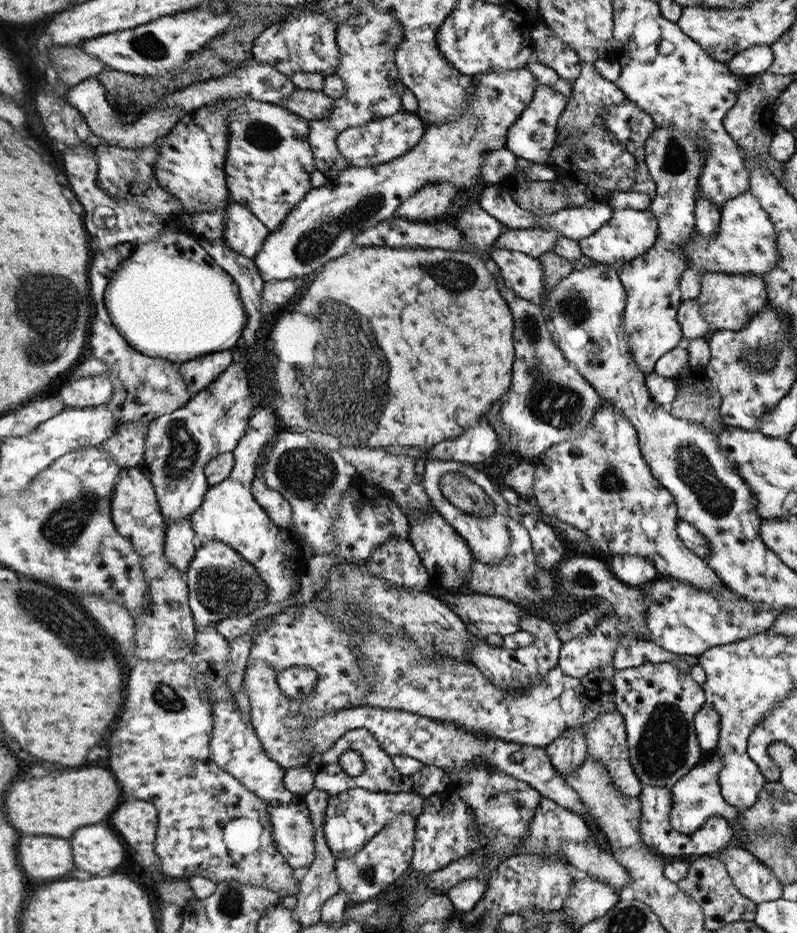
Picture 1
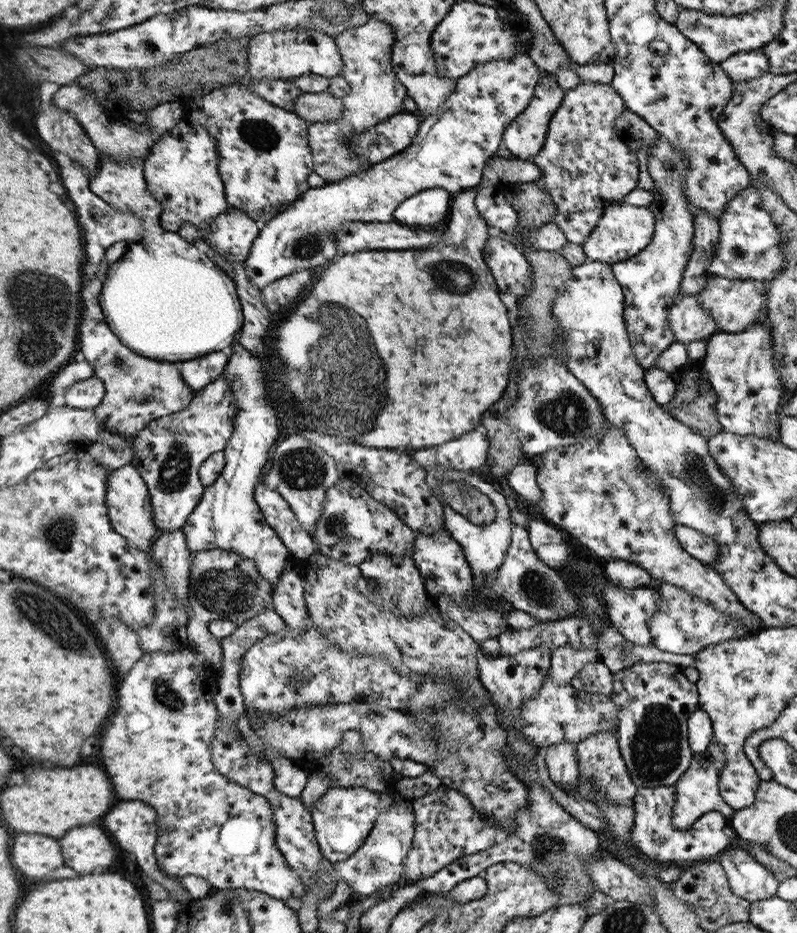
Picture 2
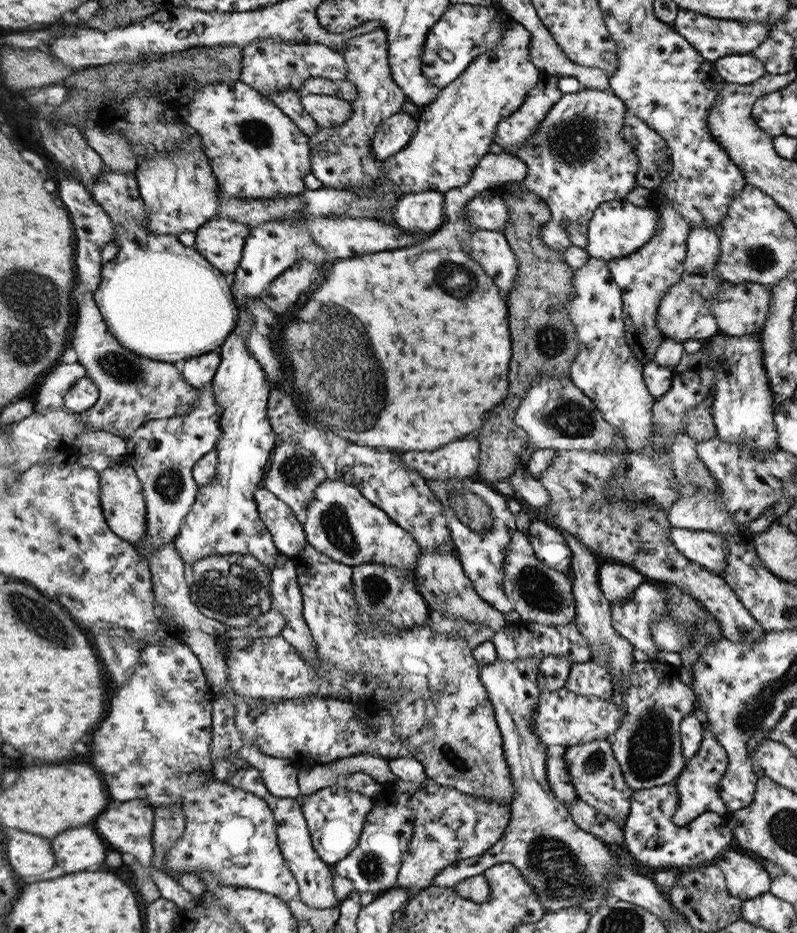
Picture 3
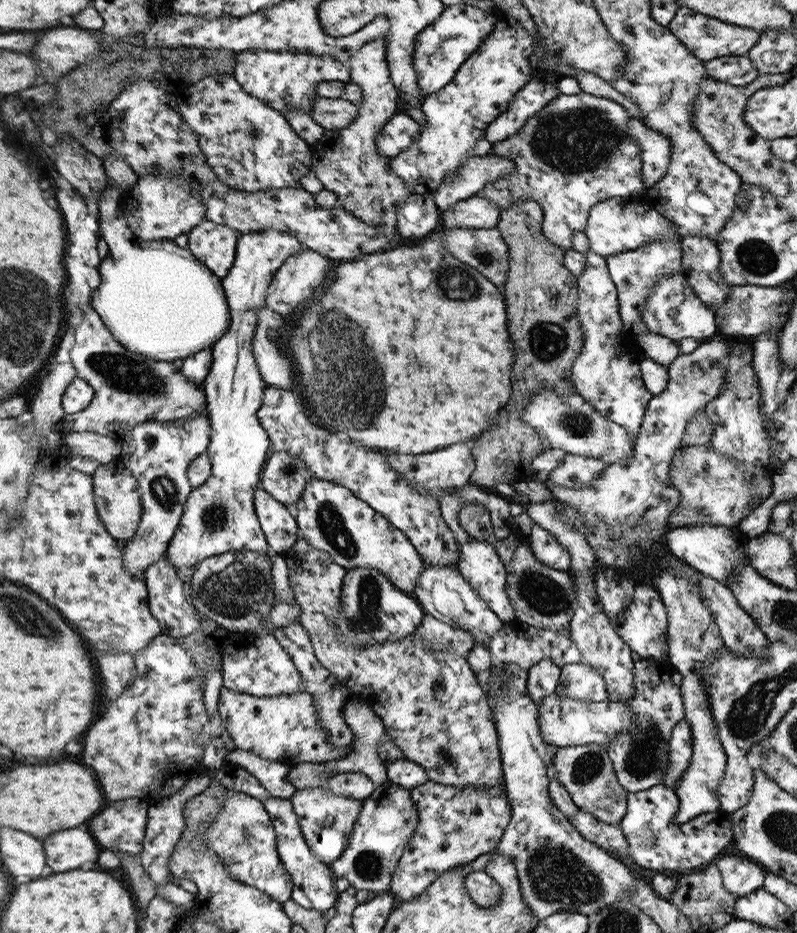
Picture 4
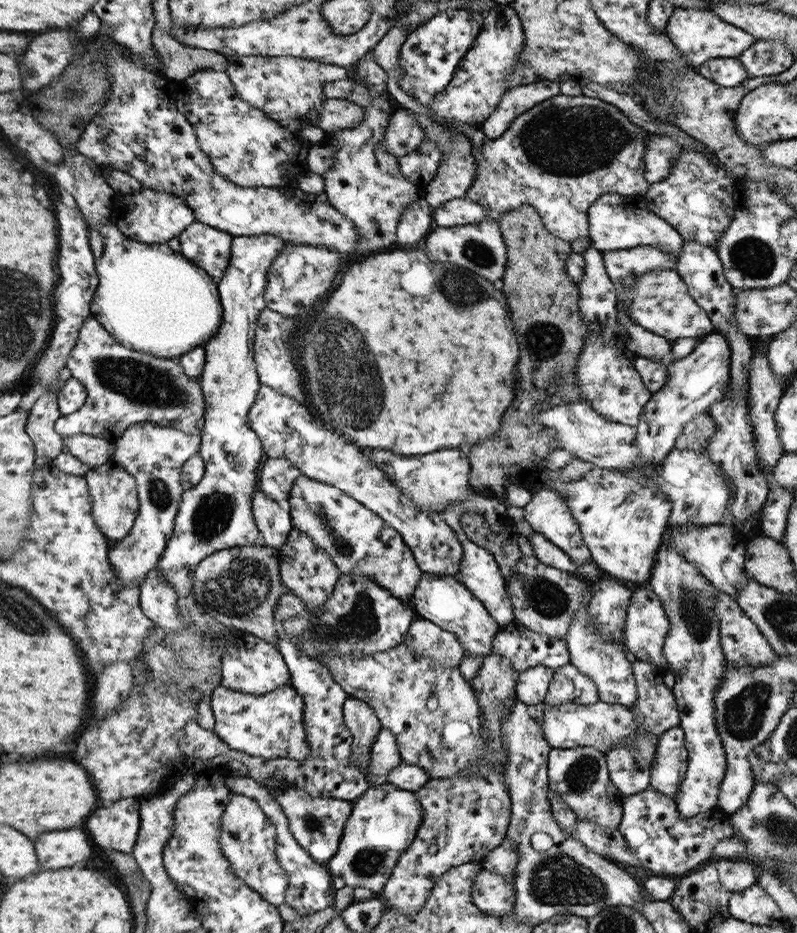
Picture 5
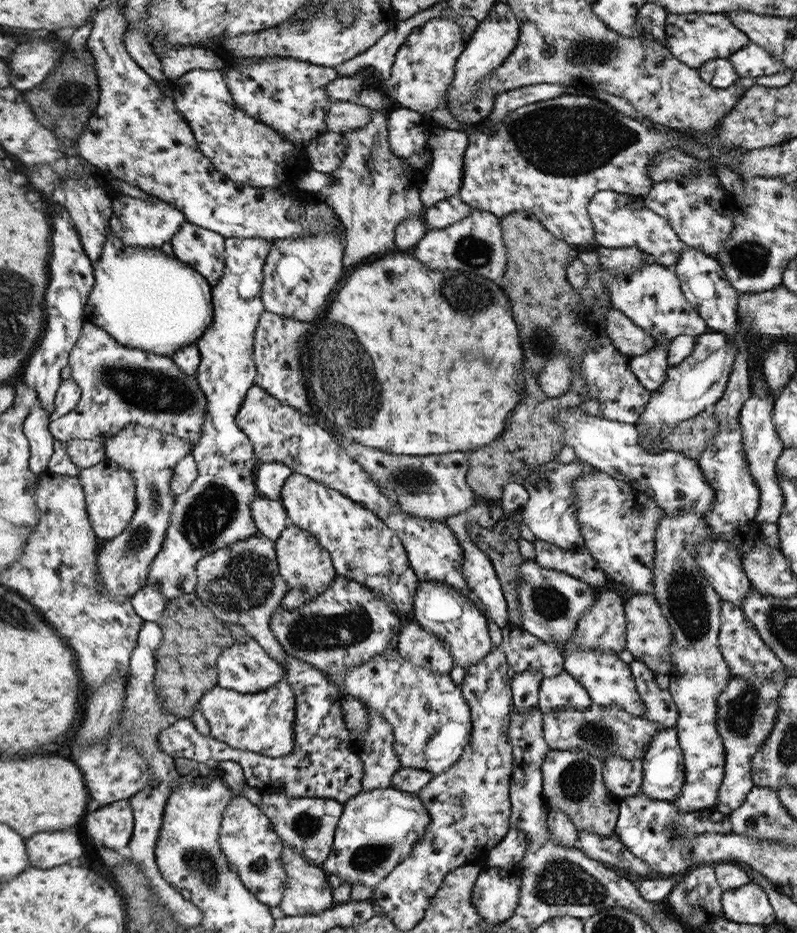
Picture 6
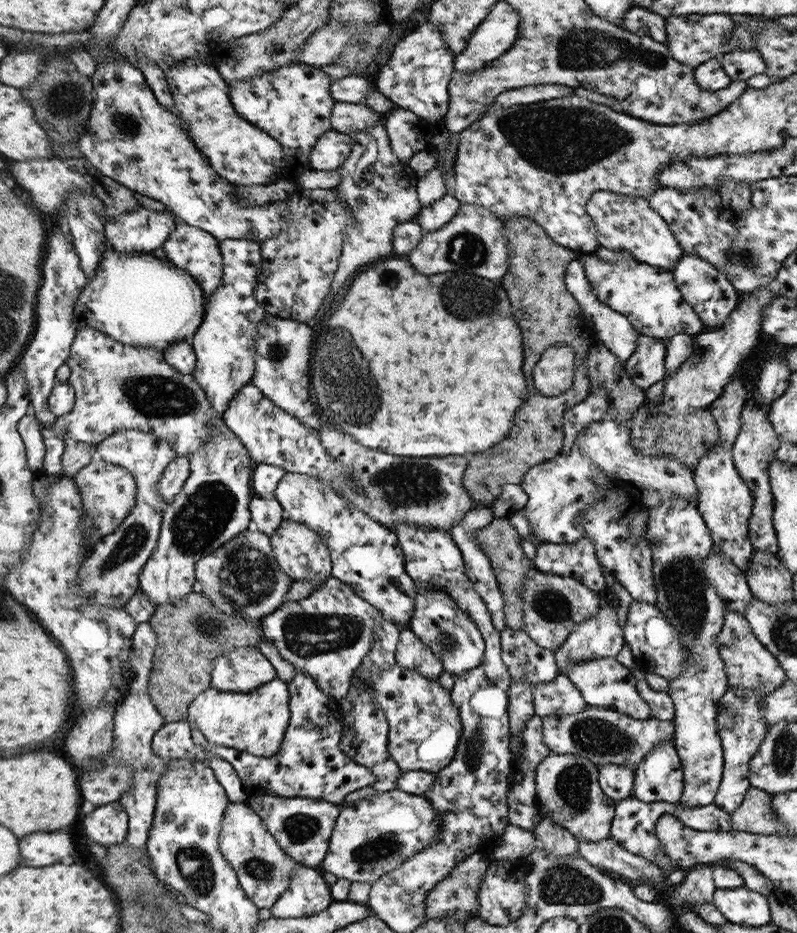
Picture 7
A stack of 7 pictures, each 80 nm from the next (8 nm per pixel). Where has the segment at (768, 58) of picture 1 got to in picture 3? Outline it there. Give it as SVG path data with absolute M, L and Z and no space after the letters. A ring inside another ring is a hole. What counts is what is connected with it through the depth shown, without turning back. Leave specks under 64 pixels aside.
M751 53L733 54L712 63L726 83L750 84L767 72L764 61Z

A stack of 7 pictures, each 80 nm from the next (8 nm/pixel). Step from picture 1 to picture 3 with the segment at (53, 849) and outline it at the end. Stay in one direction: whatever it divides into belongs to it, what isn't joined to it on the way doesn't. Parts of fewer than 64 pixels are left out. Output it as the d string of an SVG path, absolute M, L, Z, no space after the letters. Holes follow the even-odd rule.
M6 830L8 856L20 876L42 876L54 868L54 854L50 842L22 830Z

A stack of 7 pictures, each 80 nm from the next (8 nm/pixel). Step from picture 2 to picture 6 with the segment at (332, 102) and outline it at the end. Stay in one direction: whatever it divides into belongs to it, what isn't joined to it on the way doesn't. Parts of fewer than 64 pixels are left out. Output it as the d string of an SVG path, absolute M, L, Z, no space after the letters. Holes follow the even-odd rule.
M333 100L326 118L327 130L346 133L365 127L371 122L374 112L357 101Z

